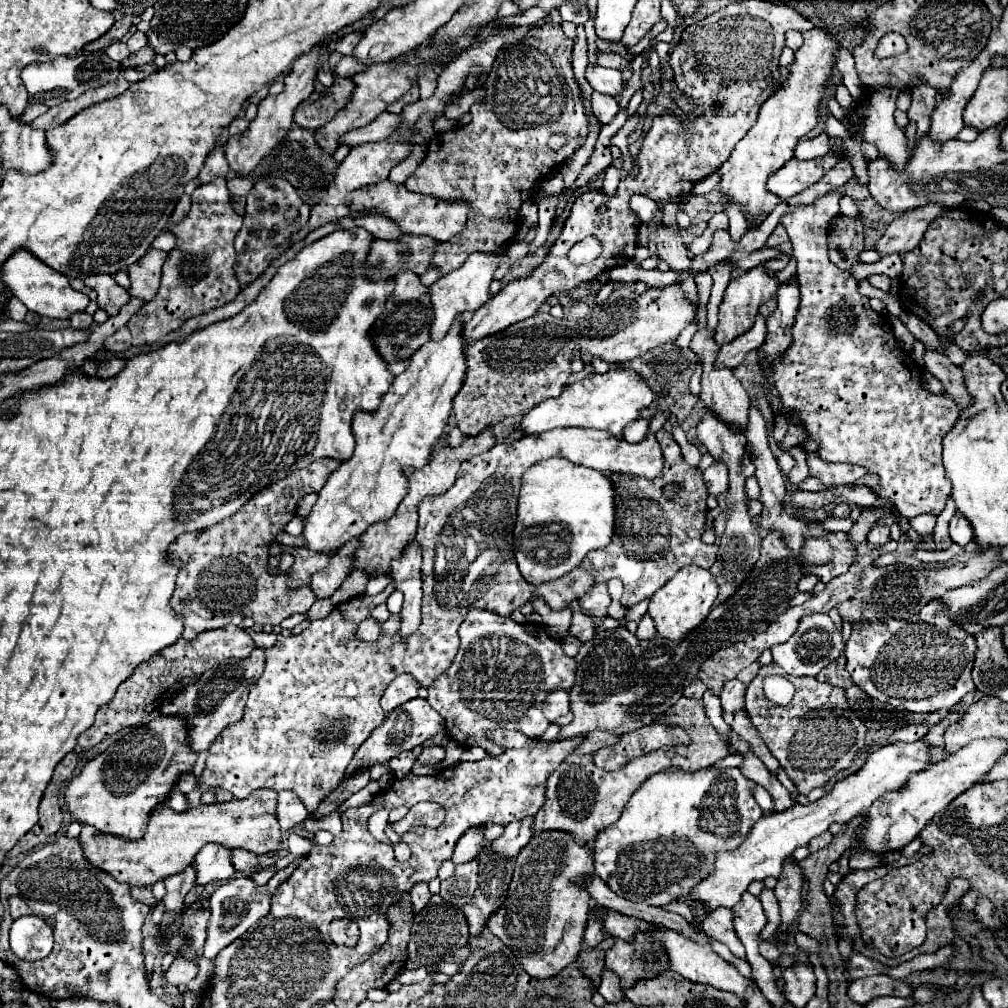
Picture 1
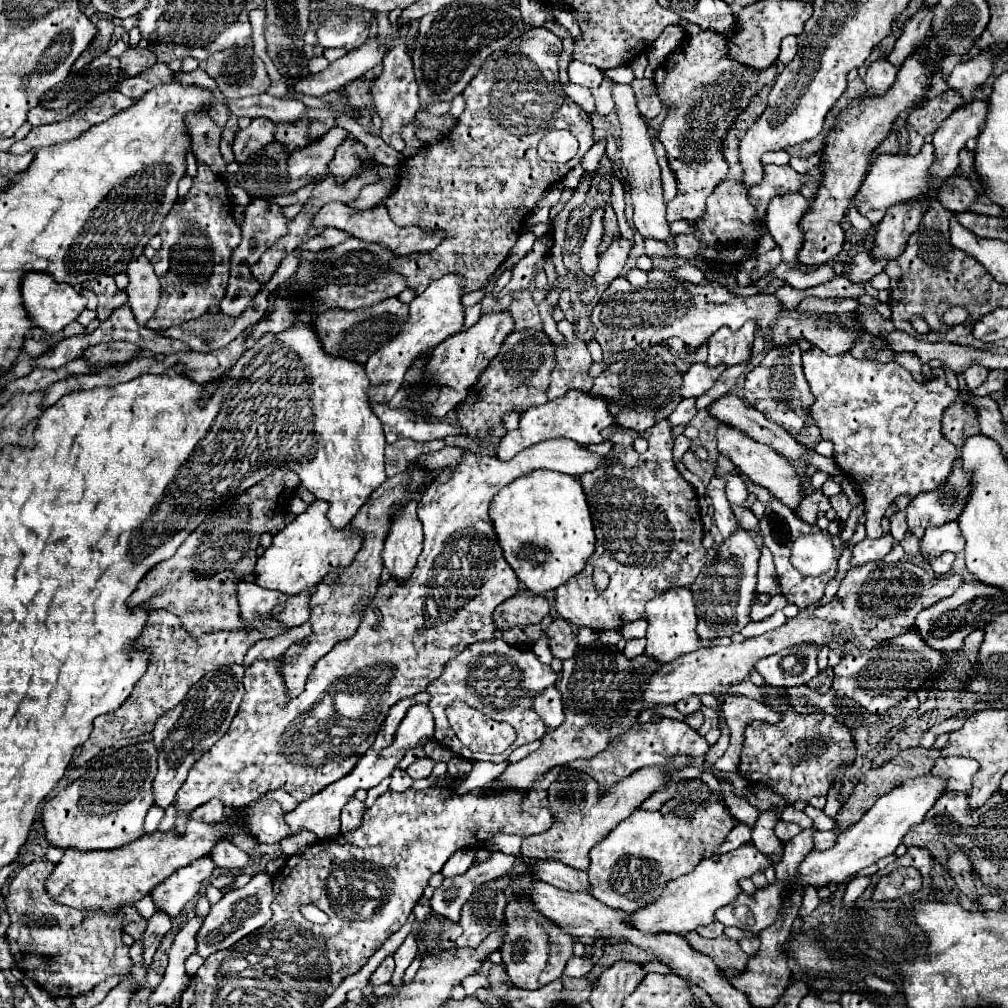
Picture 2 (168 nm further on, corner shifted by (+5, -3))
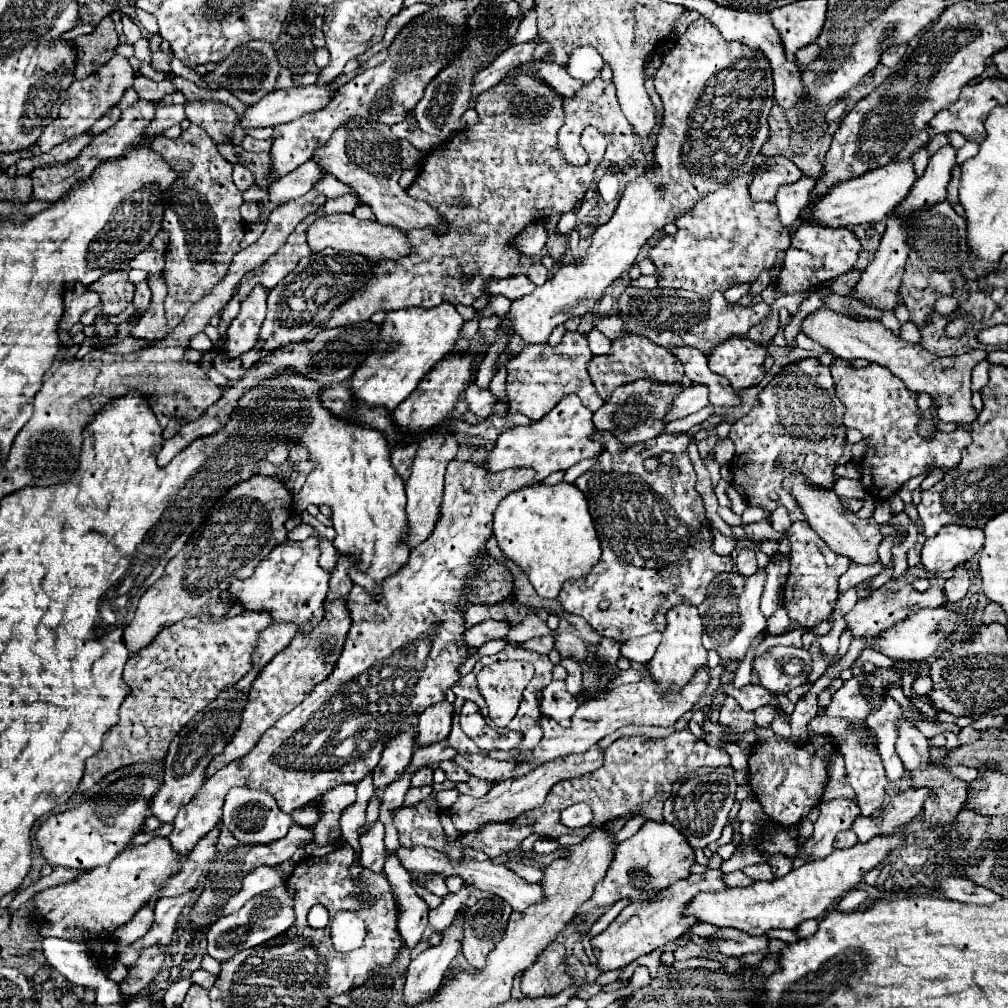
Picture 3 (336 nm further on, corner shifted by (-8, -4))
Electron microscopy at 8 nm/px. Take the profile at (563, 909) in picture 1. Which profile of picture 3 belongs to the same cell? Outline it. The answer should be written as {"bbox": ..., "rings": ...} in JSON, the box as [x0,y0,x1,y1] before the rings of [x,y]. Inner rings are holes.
{"bbox":[521,943,571,997],"rings":[[[551,943],[537,963],[523,973],[521,991],[525,997],[547,997],[557,995],[571,983],[569,965],[565,963],[565,947],[561,943]]]}

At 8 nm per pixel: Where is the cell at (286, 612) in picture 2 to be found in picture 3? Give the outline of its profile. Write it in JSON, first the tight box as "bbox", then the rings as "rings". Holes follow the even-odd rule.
{"bbox":[251,623,297,671],"rings":[[[273,623],[273,625],[265,627],[259,633],[257,649],[251,657],[253,669],[261,671],[279,651],[283,651],[283,647],[287,647],[287,643],[291,643],[295,633],[297,633],[295,627],[287,627],[287,623]]]}

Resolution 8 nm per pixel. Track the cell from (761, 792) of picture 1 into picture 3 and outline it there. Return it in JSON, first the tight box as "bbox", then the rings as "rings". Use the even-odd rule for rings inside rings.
{"bbox":[523,729,729,839],"rings":[[[689,729],[675,731],[667,737],[647,737],[647,735],[621,737],[611,747],[605,749],[605,761],[601,769],[581,779],[557,783],[549,791],[543,807],[523,815],[523,825],[531,825],[533,833],[537,833],[543,839],[559,839],[567,831],[575,833],[561,825],[559,813],[565,807],[571,807],[579,801],[589,803],[589,807],[593,809],[595,819],[591,823],[591,829],[607,825],[617,819],[631,819],[635,815],[641,815],[647,821],[663,823],[663,797],[669,797],[673,781],[679,779],[679,775],[691,773],[703,765],[705,767],[729,765],[729,755],[723,749],[709,747]]]}

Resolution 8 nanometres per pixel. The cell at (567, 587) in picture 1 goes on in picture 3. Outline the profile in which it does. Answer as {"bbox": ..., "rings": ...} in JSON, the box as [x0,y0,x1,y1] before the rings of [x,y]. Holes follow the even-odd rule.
{"bbox":[463,619,511,649],"rings":[[[487,619],[487,621],[481,621],[479,625],[471,627],[469,631],[465,631],[463,643],[471,649],[479,649],[483,643],[487,643],[491,639],[503,639],[509,633],[509,629],[511,629],[511,625],[507,621]]]}

